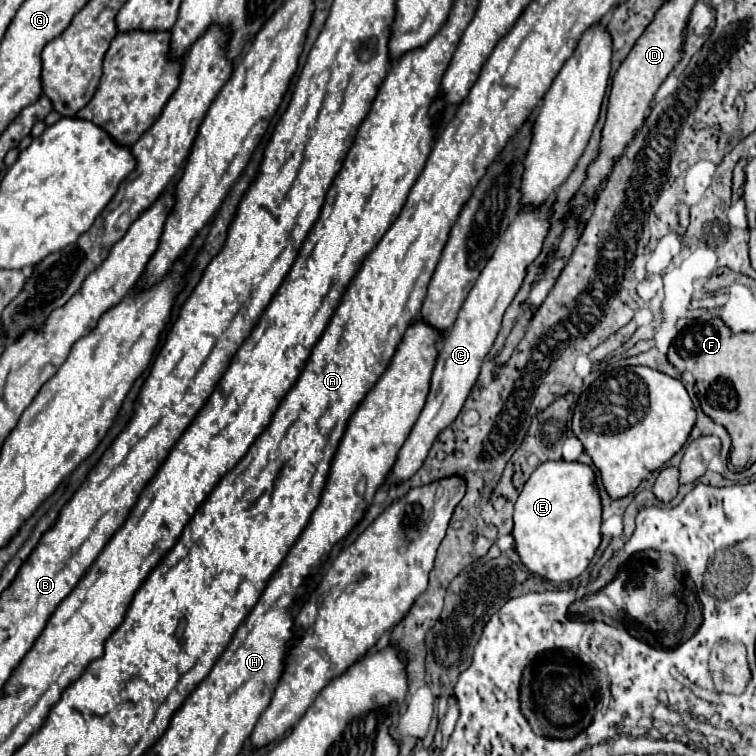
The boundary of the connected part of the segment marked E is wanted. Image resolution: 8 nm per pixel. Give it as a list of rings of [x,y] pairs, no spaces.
[[[546,461],[524,483],[514,505],[516,553],[524,567],[550,581],[570,581],[590,565],[602,533],[602,505],[594,471],[582,463]]]

